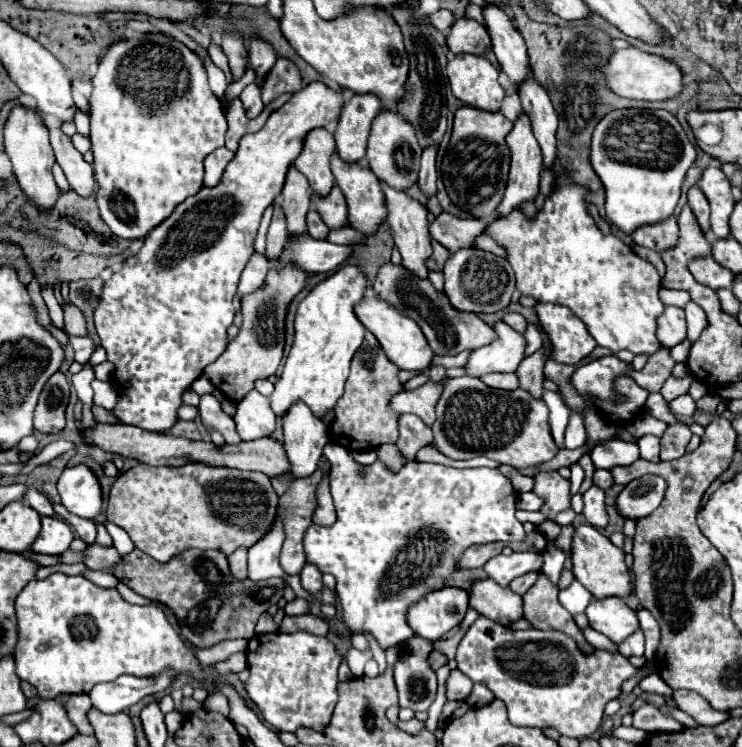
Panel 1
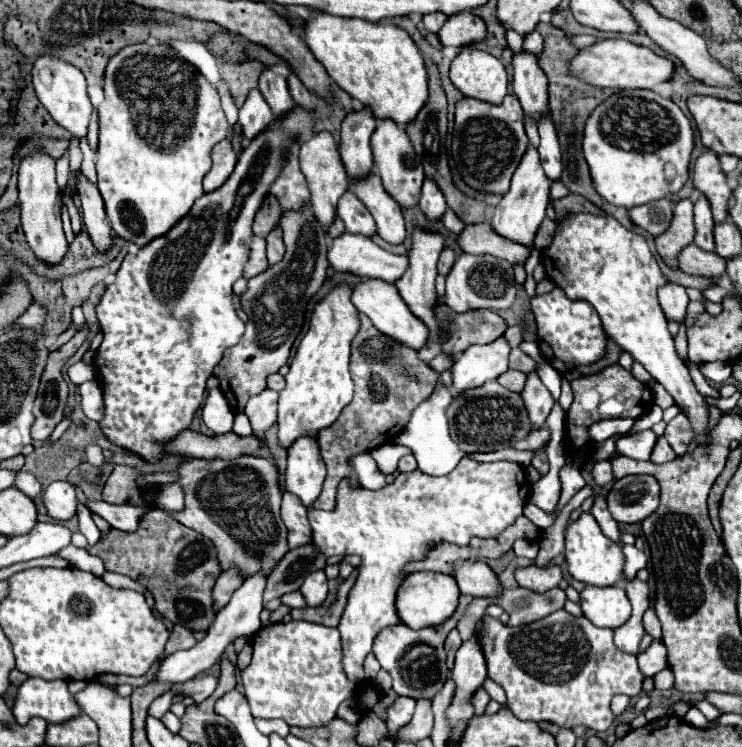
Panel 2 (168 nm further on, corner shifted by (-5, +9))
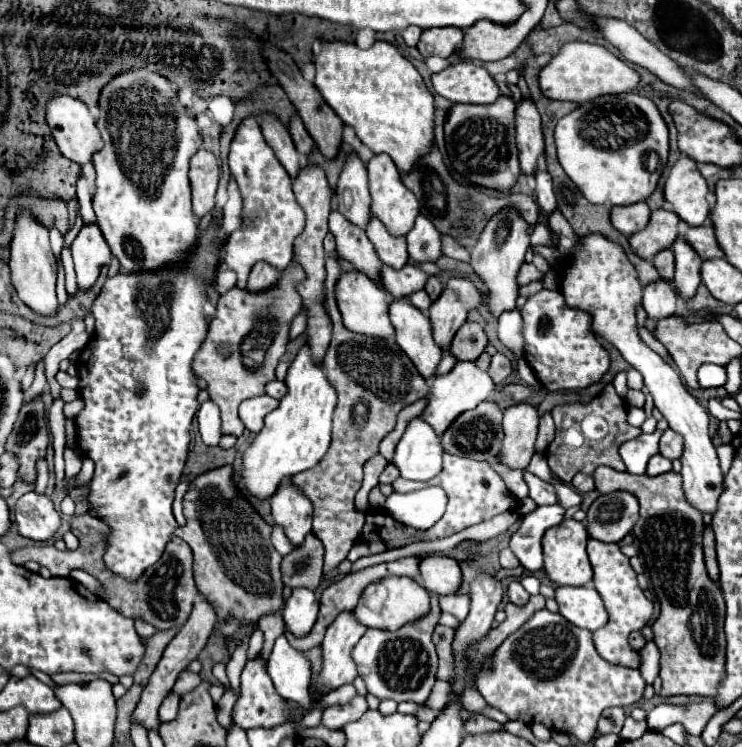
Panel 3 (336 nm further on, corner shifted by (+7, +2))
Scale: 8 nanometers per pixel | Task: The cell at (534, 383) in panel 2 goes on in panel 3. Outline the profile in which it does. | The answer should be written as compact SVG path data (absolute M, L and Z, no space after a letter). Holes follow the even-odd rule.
M514 405L504 411L504 439L502 449L496 455L498 463L508 469L524 471L532 459L536 433L538 433L538 411L530 405Z

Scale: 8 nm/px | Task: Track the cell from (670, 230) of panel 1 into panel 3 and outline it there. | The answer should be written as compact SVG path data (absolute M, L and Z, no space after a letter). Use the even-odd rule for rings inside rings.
M644 201L634 203L634 205L612 207L610 209L610 219L612 219L612 225L620 233L632 235L632 233L642 231L648 225L648 221L650 221L650 207Z

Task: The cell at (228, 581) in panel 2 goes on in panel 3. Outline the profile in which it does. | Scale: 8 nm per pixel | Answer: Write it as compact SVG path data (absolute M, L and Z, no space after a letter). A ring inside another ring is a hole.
M198 599L196 605L194 605L194 609L192 609L192 613L190 613L190 617L188 617L188 621L186 621L186 625L184 625L184 627L178 631L178 635L168 643L168 647L166 647L166 651L164 651L164 655L162 655L158 667L154 669L154 673L152 673L148 685L144 687L142 697L140 697L140 703L136 705L136 709L134 709L134 713L132 713L132 721L134 721L134 723L142 725L146 731L152 731L152 729L158 729L158 727L160 727L160 719L158 719L158 707L160 707L160 703L162 703L162 701L166 699L166 695L172 691L172 687L174 687L178 675L180 675L180 673L190 665L190 661L196 659L198 653L204 649L204 645L206 645L206 641L208 641L208 637L210 637L210 633L212 633L214 627L216 627L216 613L214 613L212 605L208 605L208 601L204 601L204 599Z

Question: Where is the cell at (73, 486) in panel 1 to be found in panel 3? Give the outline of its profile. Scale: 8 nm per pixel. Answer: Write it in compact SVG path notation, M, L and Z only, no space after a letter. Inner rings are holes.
M30 491L18 499L14 523L22 537L32 541L48 541L60 527L60 515L46 495Z

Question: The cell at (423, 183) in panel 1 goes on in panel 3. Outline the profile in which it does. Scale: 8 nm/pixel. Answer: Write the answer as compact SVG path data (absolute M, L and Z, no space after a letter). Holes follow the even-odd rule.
M416 217L414 229L406 235L408 241L408 253L414 263L434 263L442 257L442 237L438 229L424 217Z

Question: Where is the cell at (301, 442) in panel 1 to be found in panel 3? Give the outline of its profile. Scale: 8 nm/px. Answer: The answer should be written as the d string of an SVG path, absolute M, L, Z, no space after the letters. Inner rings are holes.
M288 481L280 485L270 505L274 523L284 529L284 535L290 539L294 549L300 547L306 533L312 531L312 503L308 501L308 497L296 493L296 487Z

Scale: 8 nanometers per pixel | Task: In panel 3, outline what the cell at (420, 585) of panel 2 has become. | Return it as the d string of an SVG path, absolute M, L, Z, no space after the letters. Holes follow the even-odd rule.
M388 575L376 583L370 583L364 593L360 595L360 601L354 609L354 617L358 623L374 629L386 629L386 631L396 631L408 621L416 621L416 617L422 617L430 609L430 595L424 591L422 585L418 585L410 577L396 577Z

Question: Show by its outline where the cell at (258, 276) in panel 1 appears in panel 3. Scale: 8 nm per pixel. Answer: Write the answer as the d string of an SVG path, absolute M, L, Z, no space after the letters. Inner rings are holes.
M254 117L242 121L230 147L230 171L242 195L242 225L236 229L224 247L224 265L238 275L238 287L244 289L250 269L258 263L270 263L276 269L284 269L292 261L292 241L304 227L304 211L300 209L292 181L284 167L268 147Z

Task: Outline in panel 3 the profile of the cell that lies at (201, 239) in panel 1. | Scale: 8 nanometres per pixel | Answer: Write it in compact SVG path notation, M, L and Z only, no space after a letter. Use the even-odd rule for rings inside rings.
M212 223L184 269L136 275L118 273L116 277L110 277L92 305L92 315L96 319L94 335L76 359L80 377L78 393L84 401L84 409L74 419L78 433L76 445L96 465L90 481L88 507L108 527L104 537L106 569L126 581L140 579L144 571L160 559L178 527L172 513L172 501L188 457L190 425L198 411L198 377L192 373L192 359L208 331L202 307L212 283L206 281L206 263L212 261L218 265L224 243L226 241L220 239L216 225Z

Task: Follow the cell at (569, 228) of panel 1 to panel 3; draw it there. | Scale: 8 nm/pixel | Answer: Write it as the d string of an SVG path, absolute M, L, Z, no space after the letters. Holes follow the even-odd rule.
M602 235L580 237L580 245L572 261L564 261L558 267L560 273L560 289L570 307L582 309L594 319L594 333L602 335L608 343L612 343L622 357L642 373L644 385L654 397L654 405L668 419L670 429L684 435L684 455L682 461L682 479L684 479L684 495L686 501L698 509L700 513L716 513L718 497L724 491L724 479L720 471L720 461L716 455L716 447L708 435L708 409L700 405L684 387L680 375L658 355L654 353L636 333L636 305L642 301L640 281L636 277L636 269L624 255L622 247L614 245Z

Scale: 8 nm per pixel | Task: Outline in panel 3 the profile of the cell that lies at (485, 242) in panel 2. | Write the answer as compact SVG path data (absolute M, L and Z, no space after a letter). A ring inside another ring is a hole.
M524 263L518 277L520 285L528 285L530 281L544 281L544 273L540 273L532 263Z

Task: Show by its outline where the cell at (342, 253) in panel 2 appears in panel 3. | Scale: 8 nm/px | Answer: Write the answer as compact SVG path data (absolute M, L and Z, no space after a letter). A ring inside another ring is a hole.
M406 265L400 271L394 271L388 267L382 269L382 285L396 299L408 297L408 295L424 289L428 277L430 277L428 273L424 273L422 269L418 269L414 265Z

